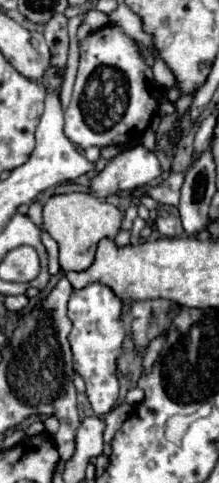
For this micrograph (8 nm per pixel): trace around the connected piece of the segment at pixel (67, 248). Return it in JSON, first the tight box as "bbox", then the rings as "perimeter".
{"bbox":[43,192,123,272],"perimeter":[[[85,192],[51,196],[43,206],[43,228],[59,244],[59,266],[63,272],[81,272],[93,264],[97,244],[103,238],[113,240],[121,230],[123,214],[113,204]]]}

